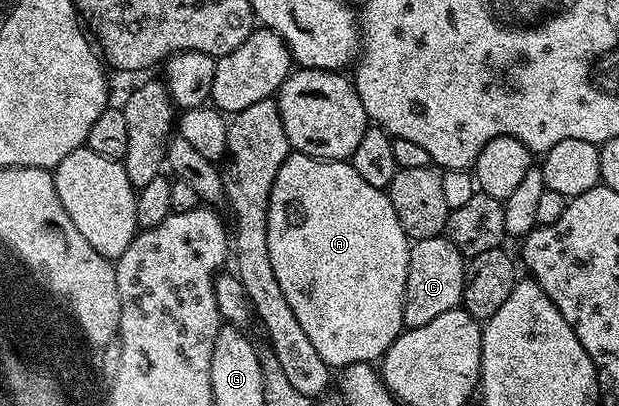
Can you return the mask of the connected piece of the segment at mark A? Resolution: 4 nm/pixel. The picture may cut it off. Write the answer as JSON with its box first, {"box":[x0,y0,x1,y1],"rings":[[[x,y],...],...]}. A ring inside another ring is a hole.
{"box":[267,151,411,367],"rings":[[[292,151],[287,154],[285,163],[281,163],[281,167],[277,171],[277,177],[273,179],[273,189],[269,195],[269,211],[267,212],[267,234],[269,235],[269,259],[273,263],[273,271],[277,275],[277,283],[281,287],[281,291],[285,291],[285,299],[289,303],[289,307],[293,307],[293,315],[297,315],[297,323],[301,323],[301,327],[305,330],[305,335],[309,335],[309,343],[313,343],[313,347],[317,347],[317,355],[321,355],[321,359],[325,359],[325,363],[332,367],[342,367],[352,365],[353,363],[361,363],[362,361],[368,363],[378,362],[383,354],[387,352],[387,348],[397,340],[399,334],[405,328],[403,324],[403,296],[407,290],[407,264],[411,258],[409,238],[405,235],[405,231],[393,211],[393,203],[387,198],[386,192],[377,187],[369,187],[369,183],[365,183],[365,179],[361,179],[361,175],[357,175],[357,171],[353,171],[353,167],[346,160],[322,161],[320,157],[310,157],[304,153]]]}

